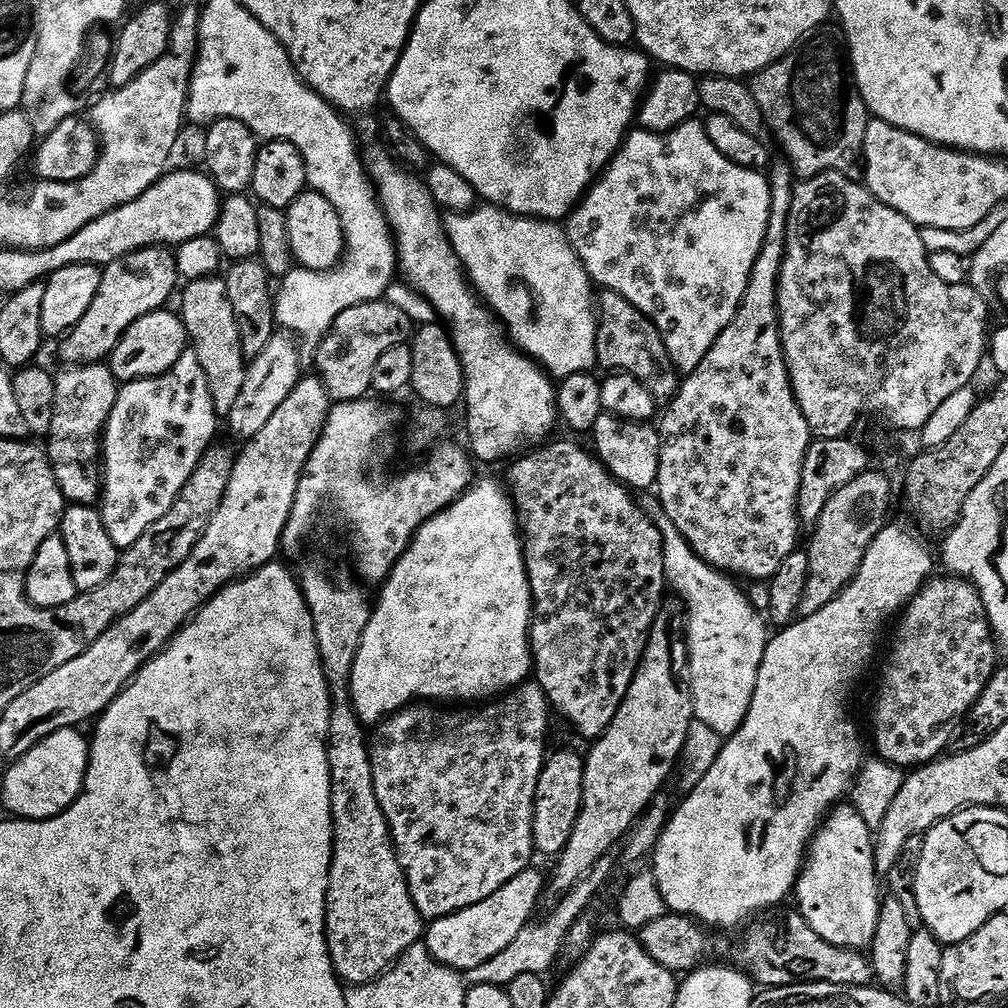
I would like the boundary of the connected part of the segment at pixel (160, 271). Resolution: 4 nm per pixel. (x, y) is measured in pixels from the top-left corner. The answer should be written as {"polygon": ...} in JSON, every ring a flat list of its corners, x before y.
{"polygon":[[157,246,143,248,137,252,110,262,100,273,100,285,90,310,82,314,82,322,68,331,67,336,59,341,60,356,68,366,78,364,99,364,107,361,112,351,118,346,124,332,151,312,161,311,168,299,178,292,178,273,176,270,176,253,171,247]]}

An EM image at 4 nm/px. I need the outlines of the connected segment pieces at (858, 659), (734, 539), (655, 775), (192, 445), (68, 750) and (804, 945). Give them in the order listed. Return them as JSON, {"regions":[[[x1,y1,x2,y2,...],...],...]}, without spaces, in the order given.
{"regions":[[[891,522,885,523,880,533,872,539,872,544,864,555,862,566,856,571,856,576,842,589,838,598,834,598,834,602,830,602,830,606,822,606,822,610,818,610,818,614,810,614,797,619,787,628,779,629,769,639,762,658,762,666,758,670,758,686,754,686,754,698,750,702,746,722,742,722,740,729,723,741,723,748,718,754,717,761,702,778,702,782,694,787,692,793,679,801,681,804,677,808,675,805,674,811,668,817,668,824,664,827,664,833,656,844,654,875,656,886,662,894,662,898,665,899,668,912,677,912,680,916,691,916,692,919,700,921,701,924,712,930,715,928,736,928,739,924,745,923,744,925,747,925,753,917,765,910,772,910,783,905,787,901,784,899,787,896,789,899,793,895,796,882,800,879,804,861,808,855,808,845,816,837,817,830,824,823,829,812,851,793,852,786,855,784,857,776,860,775,861,768,864,767,866,759,864,740,860,737,859,726,852,721,852,716,848,713,848,699,851,698,856,683,863,678,864,671,867,670,868,663,871,662,872,655,876,652,880,631,887,626,888,619,891,616,893,618,899,617,908,607,909,602,919,594,921,586,928,583,933,575,931,550,919,540,921,537,911,527,909,528,903,528,902,525,891,524]],[[787,162,773,163,767,173,768,185,770,186,770,222,766,230,766,238,762,242,762,250,754,262,754,270,750,274,750,282,746,286,746,294,740,303,738,314,722,330,720,337,710,346,706,358,694,371,687,373,683,377,680,391,676,397,663,409,658,420,658,431,660,433,660,465,658,466,658,478,654,489,660,504,664,508,665,514,674,522,676,529,686,538,686,542,692,547,704,561,719,572,725,573,733,578,745,576,748,582,768,582,774,574,778,574,778,566,786,562,786,558,791,552,797,551,796,539,802,536,800,524,800,494,799,486,802,482,802,470,804,469,804,459,808,453,814,439,810,426,798,406,796,396,792,392,792,383,786,370,784,361,784,351,782,350,782,338,780,337,780,311,776,305,778,290,780,289,780,271,784,261,784,247,786,246,786,226,788,225,788,215,792,205,792,190,794,187,794,173,791,164]],[[668,598,661,603,658,614,654,618,654,626,648,632,646,650,634,674,634,682,630,682,630,690,626,690,626,698,622,698,622,706,618,706,618,714,614,714,614,722,610,722,608,729,595,740,589,747,592,749,584,756,582,806,578,814,578,822,574,826,574,834,570,834,570,842,566,842,566,846,555,861,557,864,552,876,550,872,551,891,552,888,558,892,557,894,571,891,577,882,591,872,595,863,604,854,611,848,617,847,636,827,645,810,652,805,657,796,661,795,663,788,660,787,668,779,669,781,673,779,693,717,684,606,679,599]],[[194,351,184,352,166,374,151,376,148,380,133,380,121,387,102,437,102,499,98,504,110,542,114,542,116,548,123,550,134,546,134,542,138,542,138,538,142,538,142,534,174,506,202,454,217,439,216,423,218,417,210,398,210,386,206,386,206,374,202,374,202,365]],[[63,728,50,738,38,742,22,758,11,761,7,765,8,773,4,776,4,804,9,808,13,817,22,820,49,820,58,814,62,814,72,803,80,797,84,789,84,779,88,773,88,749,90,747,83,731,76,728]],[[784,906,769,911,753,919,748,930,736,952,735,963,764,988,781,988,791,984,833,984,862,988,873,983,872,961,863,951,839,948,826,942,826,938,818,938,818,934,810,930,810,922,806,922,798,910,792,909,791,912,788,906]]]}

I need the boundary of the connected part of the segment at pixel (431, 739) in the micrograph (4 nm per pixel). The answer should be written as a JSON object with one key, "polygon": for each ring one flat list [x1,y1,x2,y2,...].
{"polygon":[[525,682,505,692,499,698,485,703,483,706,464,706,461,712,443,712,443,707,429,706,417,702,395,716,375,725,370,736,370,762,374,774,374,794,378,794,378,802,384,811,388,829,392,832,392,844,396,848,396,857,404,868,404,877,408,879,410,896,414,898,414,906,418,906,420,915,431,922,454,914,466,906,474,906,474,902,482,902,482,898,490,898,497,890,502,890,510,878,518,878,533,863,532,847,532,815,534,814,534,798,538,790,538,778,544,769,546,751,544,743,548,740,548,712,550,705,546,694,535,682]]}

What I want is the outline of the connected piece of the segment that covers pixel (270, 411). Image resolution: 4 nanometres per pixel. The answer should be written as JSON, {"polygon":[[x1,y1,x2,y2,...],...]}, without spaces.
{"polygon":[[274,335,270,338,266,350,262,350,262,354,258,354,258,358,249,363,246,382,242,382,242,390,238,393,238,402,234,402,234,410,230,410,226,417,229,430,240,442,256,437,258,430,262,430,262,426,266,426,266,422,274,418,278,406,282,406,282,402,290,398,290,390,294,390,294,386,301,380,300,352,296,347,297,341,291,335]]}

